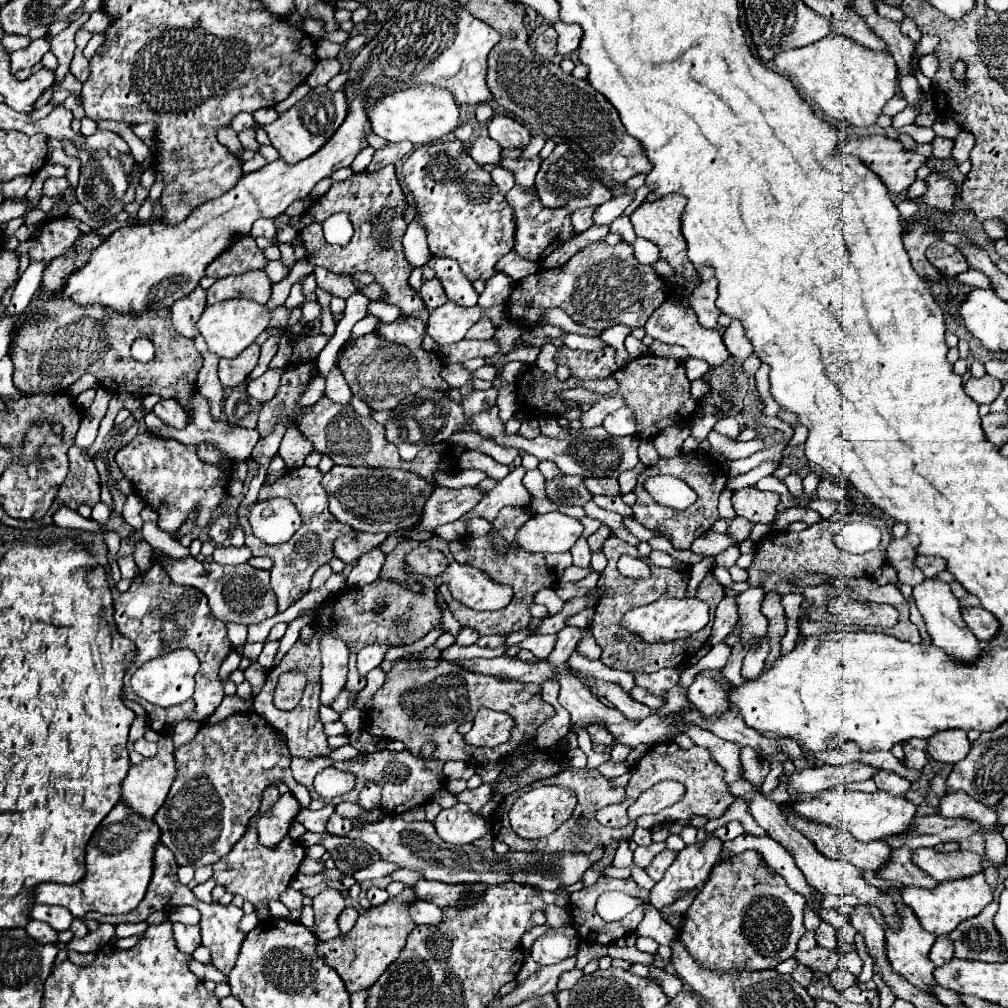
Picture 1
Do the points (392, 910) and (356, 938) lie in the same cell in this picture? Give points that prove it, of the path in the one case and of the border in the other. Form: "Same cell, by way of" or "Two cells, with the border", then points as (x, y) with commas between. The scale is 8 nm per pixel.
Same cell, by way of (391, 932)

